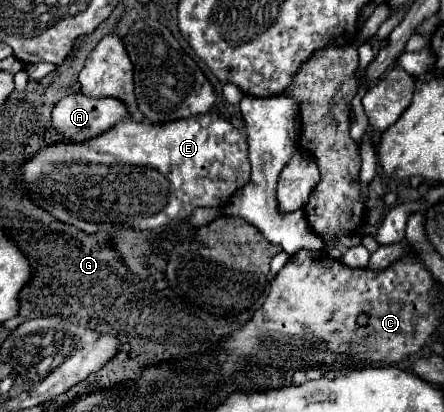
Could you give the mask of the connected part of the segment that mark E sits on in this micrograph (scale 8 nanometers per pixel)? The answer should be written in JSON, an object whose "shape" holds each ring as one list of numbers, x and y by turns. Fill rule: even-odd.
{"shape":[[210,111,210,113,204,113,204,115,196,115,196,117,188,117,188,119,180,119,180,121,168,121,168,123,160,123,160,125,150,123,150,121,124,119,118,125,114,125,110,131,106,131,100,137,94,137,90,141,84,141,84,143,62,141,62,143,56,143,56,145,50,145,46,149,42,149,36,157,32,157,28,163,24,163,20,167,20,173,22,173,22,179,24,179,24,191,30,197,34,197,34,201,38,205,48,209,56,219,66,221,66,223,74,225,76,229,86,231,86,227,88,227,86,223,96,223,96,227,100,227,100,225,126,225,126,227,134,227,134,229,142,229,142,231,158,231,174,219,184,219,196,207,222,207,222,205,226,205,228,199,232,197,232,193,248,183,248,179,250,179,250,161,248,161,248,143,246,143,246,139,220,113]]}

